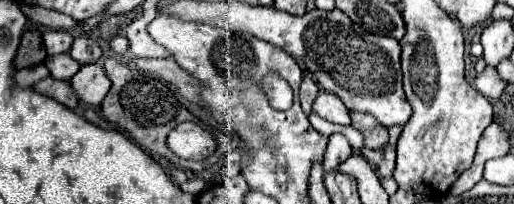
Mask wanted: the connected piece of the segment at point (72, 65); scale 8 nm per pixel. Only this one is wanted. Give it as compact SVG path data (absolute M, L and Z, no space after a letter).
M64 53L64 55L52 55L46 61L48 61L46 67L50 71L50 77L62 79L62 81L68 81L80 69L78 63L68 53Z

